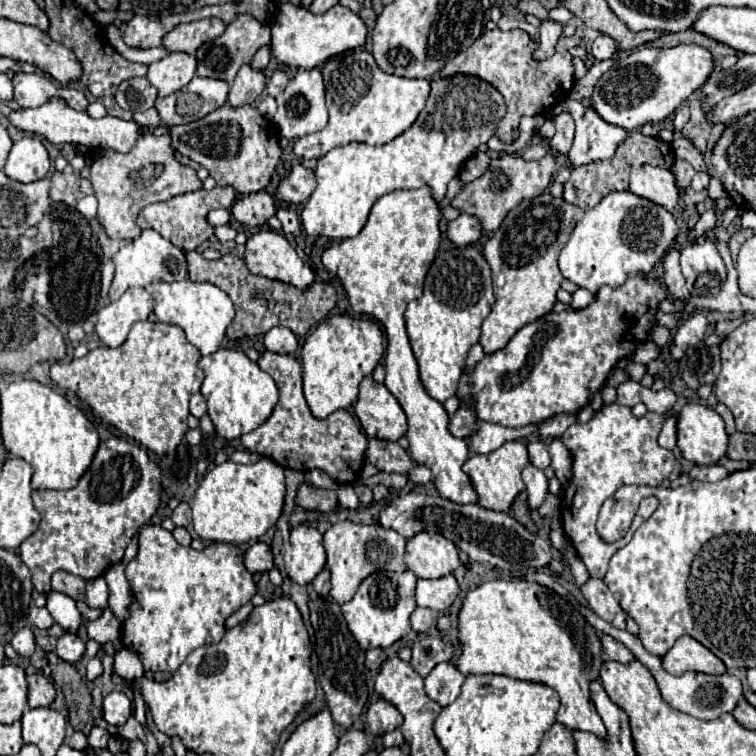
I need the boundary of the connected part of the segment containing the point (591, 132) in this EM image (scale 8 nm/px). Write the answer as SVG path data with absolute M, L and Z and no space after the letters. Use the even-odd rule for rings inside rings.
M568 98L552 108L555 117L566 111L576 122L576 136L572 150L568 154L572 166L584 166L598 160L610 160L618 148L618 144L628 136L624 128L612 126L604 122L592 106L584 106L582 102Z

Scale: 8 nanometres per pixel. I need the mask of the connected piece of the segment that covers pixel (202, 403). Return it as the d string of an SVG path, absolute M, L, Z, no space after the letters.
M194 394L190 400L190 414L200 418L202 414L206 414L206 400L202 394Z

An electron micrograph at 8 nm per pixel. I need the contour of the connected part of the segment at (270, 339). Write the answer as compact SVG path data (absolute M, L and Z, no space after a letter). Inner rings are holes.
M274 326L272 330L266 332L264 346L266 346L266 350L276 352L276 354L292 354L298 348L298 340L290 328Z

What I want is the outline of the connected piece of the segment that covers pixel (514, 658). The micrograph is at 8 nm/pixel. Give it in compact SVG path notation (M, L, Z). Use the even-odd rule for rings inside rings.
M490 580L480 584L476 590L468 592L458 612L458 628L462 654L456 666L462 674L504 674L526 682L546 684L560 696L560 710L556 716L560 724L564 724L572 732L582 730L598 738L606 738L606 728L596 712L590 692L590 684L594 680L600 680L600 670L604 664L602 642L598 632L588 624L588 620L580 612L580 608L572 604L566 596L560 596L552 588L528 580Z

